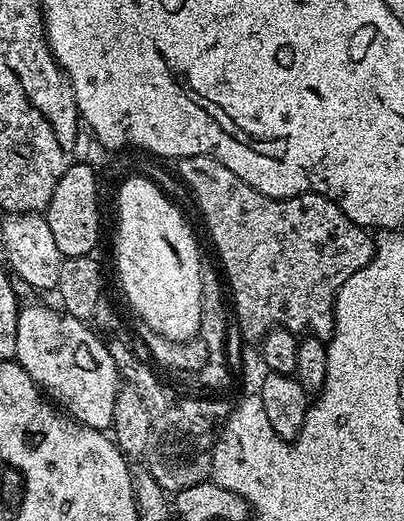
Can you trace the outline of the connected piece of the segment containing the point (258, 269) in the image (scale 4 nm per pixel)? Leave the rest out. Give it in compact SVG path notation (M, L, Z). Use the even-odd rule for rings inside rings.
M209 155L186 157L179 160L178 167L180 179L188 186L208 226L208 235L216 246L219 266L234 308L234 323L240 326L241 333L248 339L259 341L272 327L284 327L293 333L311 333L321 341L327 340L332 333L332 307L338 289L356 270L371 261L373 236L368 236L371 234L365 228L350 221L350 217L346 217L346 213L326 197L315 193L295 195L289 199L263 195L258 193L258 189L246 185L238 173L226 169L222 161Z

